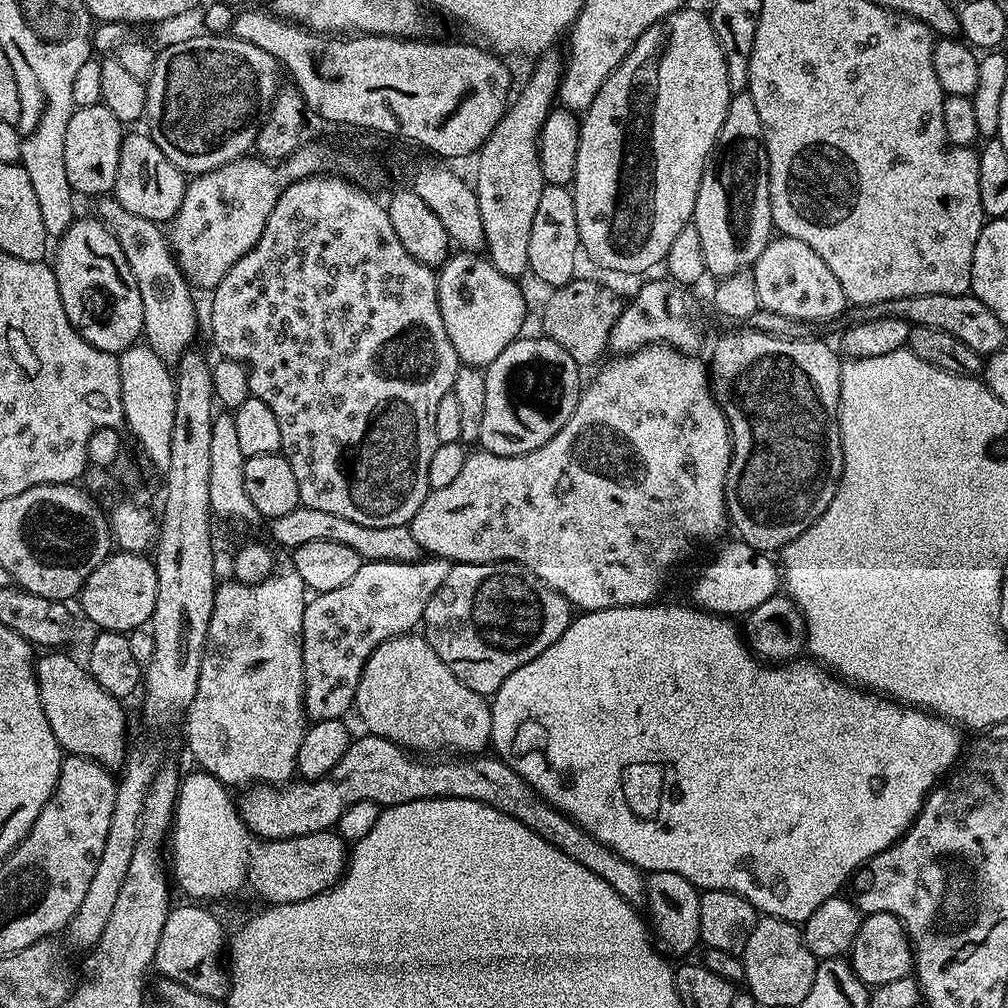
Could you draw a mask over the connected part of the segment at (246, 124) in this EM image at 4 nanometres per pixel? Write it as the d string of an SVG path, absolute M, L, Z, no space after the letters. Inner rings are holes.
M231 34L199 35L180 40L169 48L161 47L156 54L154 70L144 86L147 135L185 174L212 172L249 155L256 147L265 115L276 101L276 93L282 84L276 59L266 54L266 50L258 50L258 46L250 46L250 42L242 42Z

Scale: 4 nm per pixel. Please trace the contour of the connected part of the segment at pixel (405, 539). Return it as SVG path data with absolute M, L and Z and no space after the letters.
M303 506L290 510L290 514L282 514L267 525L268 532L276 544L287 550L295 550L298 546L306 546L306 542L342 542L342 546L350 546L361 561L381 560L382 562L414 562L421 559L422 550L418 542L414 542L411 527L398 526L358 526L358 522L350 522L350 518L341 518L339 514L329 514L326 510L310 510Z

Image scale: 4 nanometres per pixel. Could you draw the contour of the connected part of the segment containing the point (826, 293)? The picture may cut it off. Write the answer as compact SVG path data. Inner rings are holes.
M777 235L768 241L766 250L758 254L755 264L750 269L754 278L754 290L758 290L758 302L765 312L782 314L790 321L804 324L824 324L842 315L844 308L849 307L846 294L842 294L842 286L838 286L838 278L834 273L806 246L806 242L798 242L798 238Z

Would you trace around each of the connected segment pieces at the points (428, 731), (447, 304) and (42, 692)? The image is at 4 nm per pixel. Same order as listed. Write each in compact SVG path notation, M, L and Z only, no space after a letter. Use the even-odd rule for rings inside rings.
M420 634L396 636L378 645L364 664L354 699L356 712L364 719L368 727L365 729L371 735L392 740L409 750L419 750L424 754L480 754L489 747L492 738L491 703L454 678L450 666L446 666L446 662L434 654L432 647Z
M457 251L449 255L440 265L436 278L436 293L442 314L442 326L446 326L446 334L458 354L461 365L485 369L510 342L514 342L521 335L524 328L524 315L528 308L524 305L524 296L515 279L502 274L492 265L491 260L480 254Z
M48 650L43 655L34 664L38 694L42 710L46 710L46 722L50 722L50 730L54 730L54 738L58 738L61 749L69 755L89 757L107 768L121 767L130 748L128 720L124 717L125 705L102 690L102 686L98 686L98 682L94 682L94 678L88 673L87 667L81 661L79 664L74 657L67 656L64 650Z

